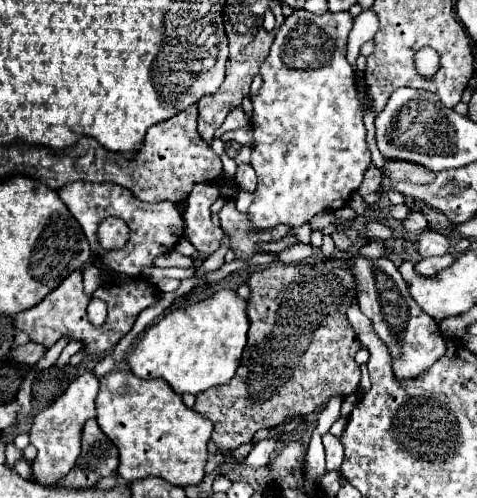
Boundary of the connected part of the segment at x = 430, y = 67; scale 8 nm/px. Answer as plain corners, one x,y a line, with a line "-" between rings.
431,47
420,49
415,55
415,69
423,77
435,77
440,67
439,56

